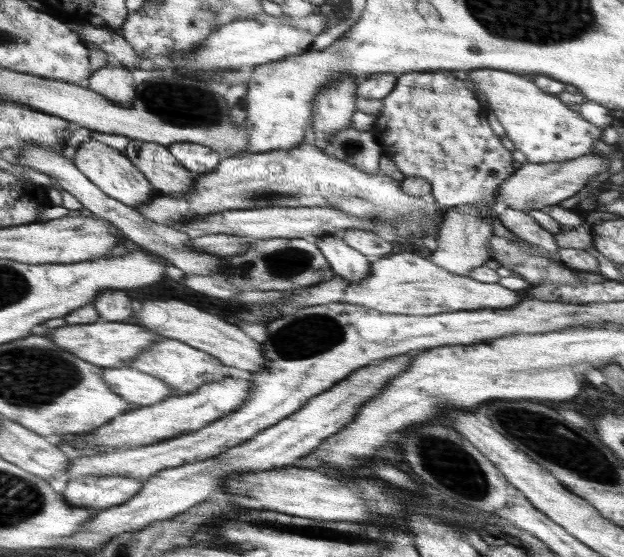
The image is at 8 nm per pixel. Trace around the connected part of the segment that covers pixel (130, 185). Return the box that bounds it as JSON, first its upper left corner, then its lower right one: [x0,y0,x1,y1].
[73,140,157,206]

